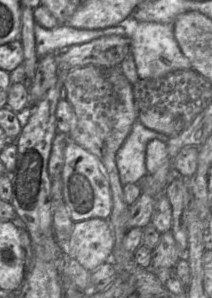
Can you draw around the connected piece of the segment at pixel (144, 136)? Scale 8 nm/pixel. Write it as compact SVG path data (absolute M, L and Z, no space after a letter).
M136 120L116 154L116 164L122 186L129 183L139 184L148 173L145 164L146 147L153 139L167 143L170 138L165 134L148 129Z

